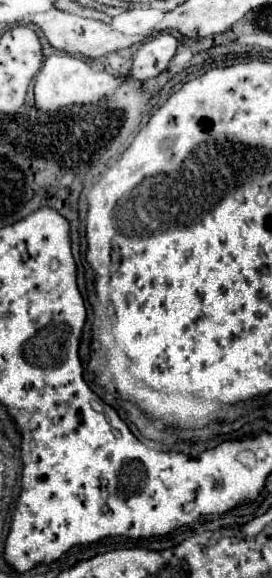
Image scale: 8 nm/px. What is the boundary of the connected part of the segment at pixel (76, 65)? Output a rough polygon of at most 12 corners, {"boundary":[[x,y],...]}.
{"boundary":[[47,56],[35,108],[97,104],[121,84],[75,56]]}

